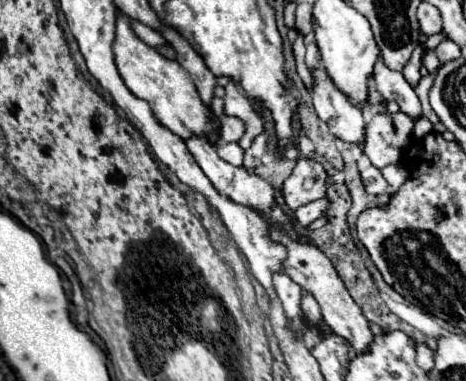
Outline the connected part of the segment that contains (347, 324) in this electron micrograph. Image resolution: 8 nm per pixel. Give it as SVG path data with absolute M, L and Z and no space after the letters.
M268 227L268 233L270 233L270 239L286 243L286 247L290 251L290 255L286 259L286 275L290 279L294 279L302 289L306 289L314 295L314 299L318 301L318 305L322 309L322 317L328 323L328 327L332 331L336 331L340 337L344 337L358 351L358 355L362 355L362 351L366 351L366 347L374 335L372 335L368 321L364 319L360 307L356 305L356 301L350 297L348 289L344 287L344 281L340 279L334 263L320 249L306 247L302 243L294 243L292 239L286 239L286 235L280 233L278 227Z

